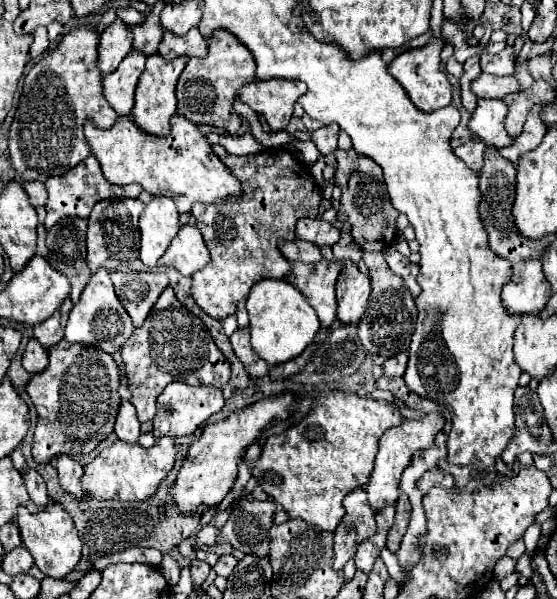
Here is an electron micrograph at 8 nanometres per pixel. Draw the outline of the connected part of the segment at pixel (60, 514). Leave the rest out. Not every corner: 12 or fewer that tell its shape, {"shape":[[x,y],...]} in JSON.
{"shape":[[56,501],[18,507],[24,547],[48,577],[80,561],[82,541]]}

